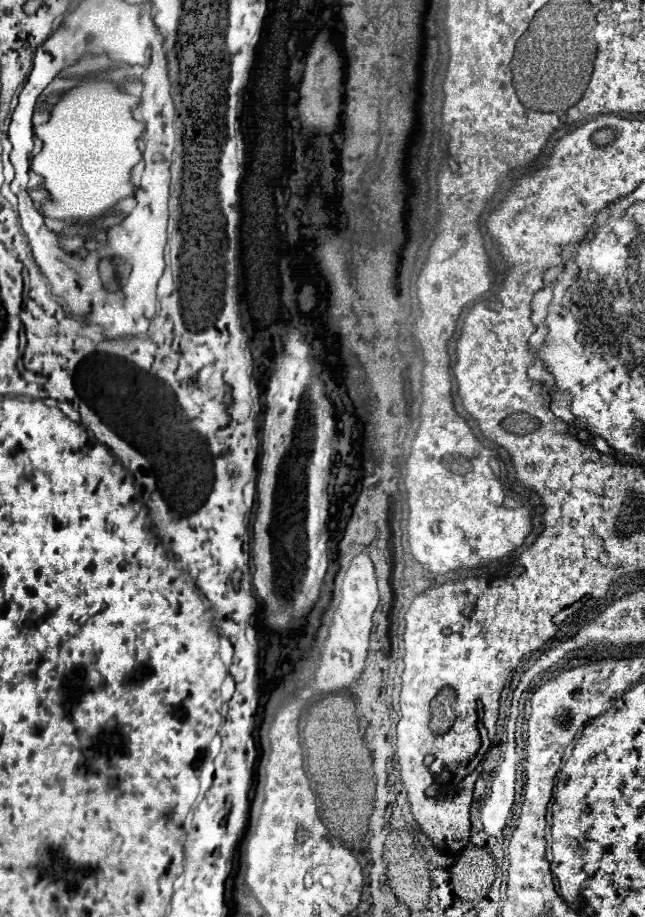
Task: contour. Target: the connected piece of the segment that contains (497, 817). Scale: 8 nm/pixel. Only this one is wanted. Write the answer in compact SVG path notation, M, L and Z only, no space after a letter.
M514 741L508 743L500 765L492 777L490 793L482 805L482 823L488 835L500 835L506 819L514 805L514 785L516 785L516 753Z

